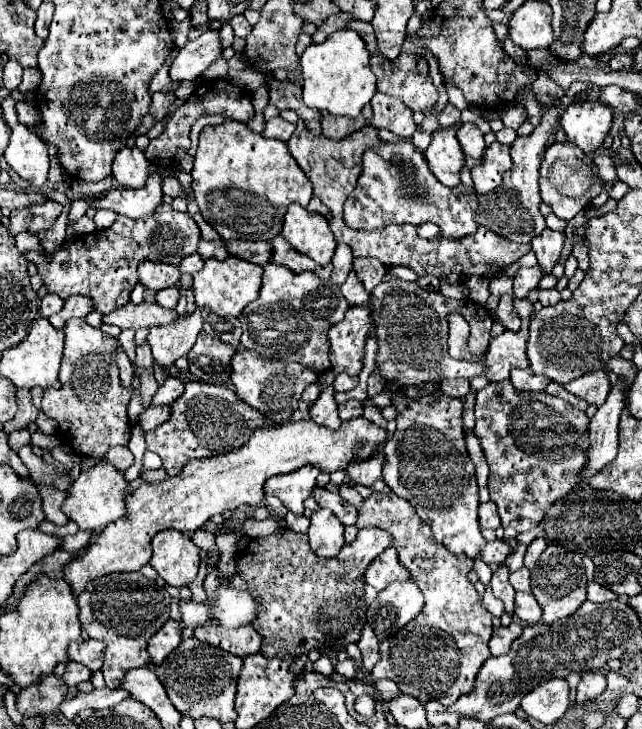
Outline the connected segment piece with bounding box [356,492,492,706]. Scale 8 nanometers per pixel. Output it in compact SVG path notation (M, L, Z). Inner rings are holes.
M372 492L368 500L364 500L362 508L358 508L358 522L356 528L364 526L378 526L392 534L394 542L392 546L398 550L398 556L402 564L410 570L412 578L418 582L422 594L424 594L424 608L422 612L406 624L398 634L386 638L380 642L380 662L370 672L374 678L388 678L398 684L402 694L418 698L422 704L436 700L444 706L454 704L462 694L470 694L474 690L476 674L480 666L492 656L488 650L488 642L492 638L492 614L482 606L478 592L474 590L474 584L468 580L468 572L472 570L472 560L464 554L452 554L444 544L438 544L430 532L428 524L422 524L422 520L416 516L414 508L402 500L396 494L378 494Z

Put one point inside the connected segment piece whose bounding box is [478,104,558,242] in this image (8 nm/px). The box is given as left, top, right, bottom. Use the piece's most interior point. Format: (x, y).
(512, 211)

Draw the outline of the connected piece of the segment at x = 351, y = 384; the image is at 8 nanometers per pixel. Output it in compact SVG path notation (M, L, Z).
M336 376L334 390L336 390L336 392L346 392L346 390L356 388L356 384L358 384L358 378L350 378L350 376Z

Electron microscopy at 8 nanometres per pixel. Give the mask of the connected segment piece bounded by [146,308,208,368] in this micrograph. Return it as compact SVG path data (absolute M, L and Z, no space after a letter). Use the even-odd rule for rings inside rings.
M196 308L194 314L186 314L182 320L178 320L178 324L150 328L146 342L154 354L154 362L166 368L172 366L180 356L188 356L202 330L206 314L208 310Z

